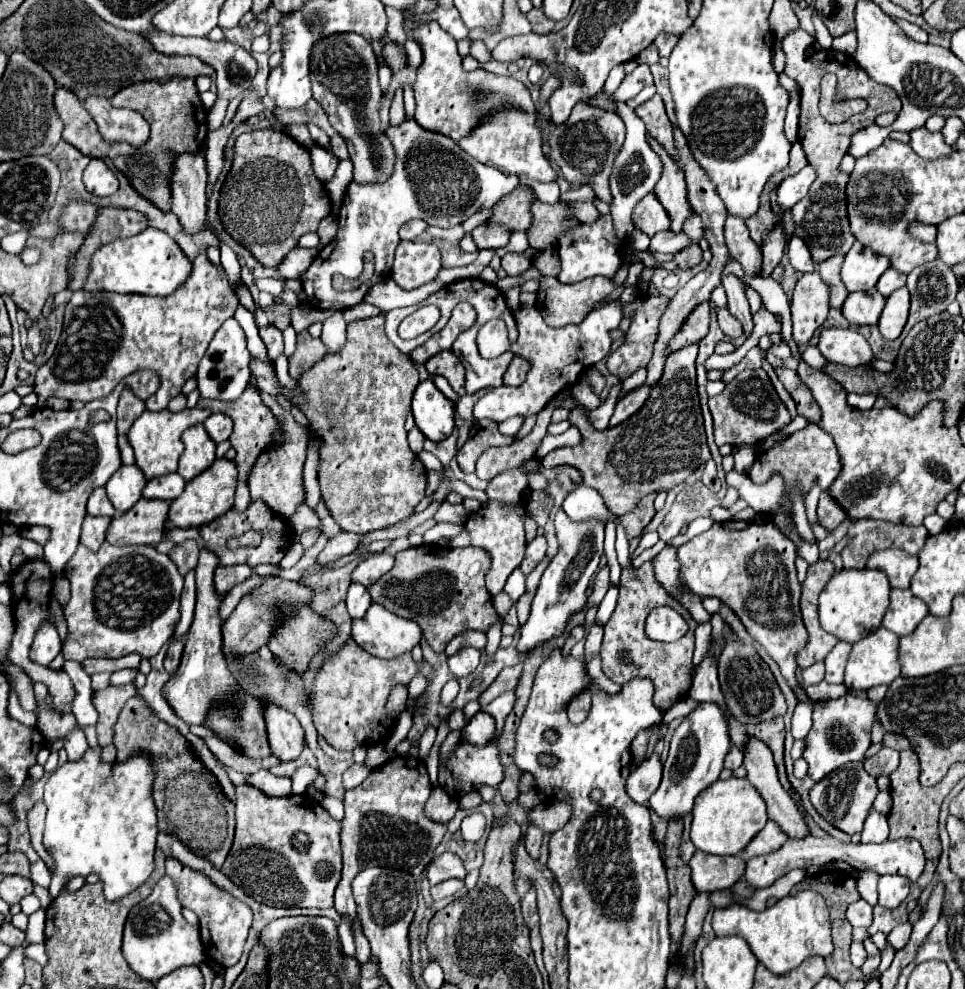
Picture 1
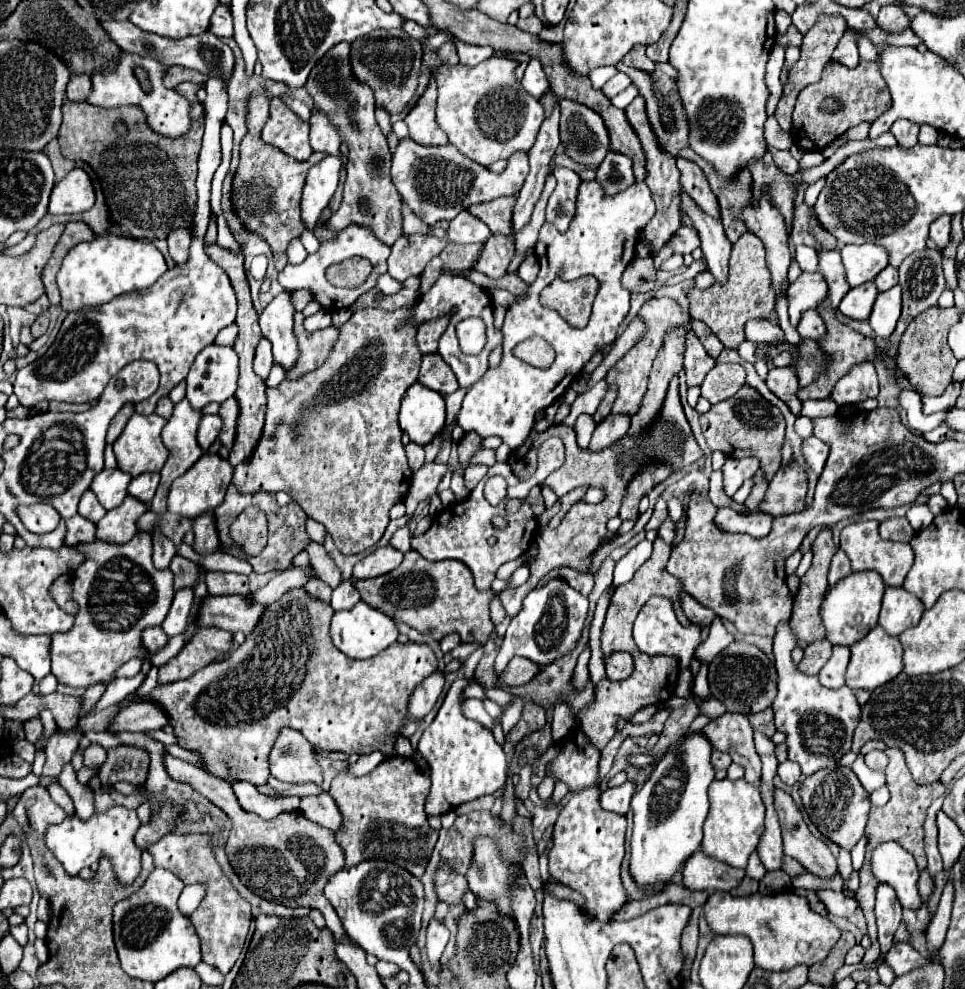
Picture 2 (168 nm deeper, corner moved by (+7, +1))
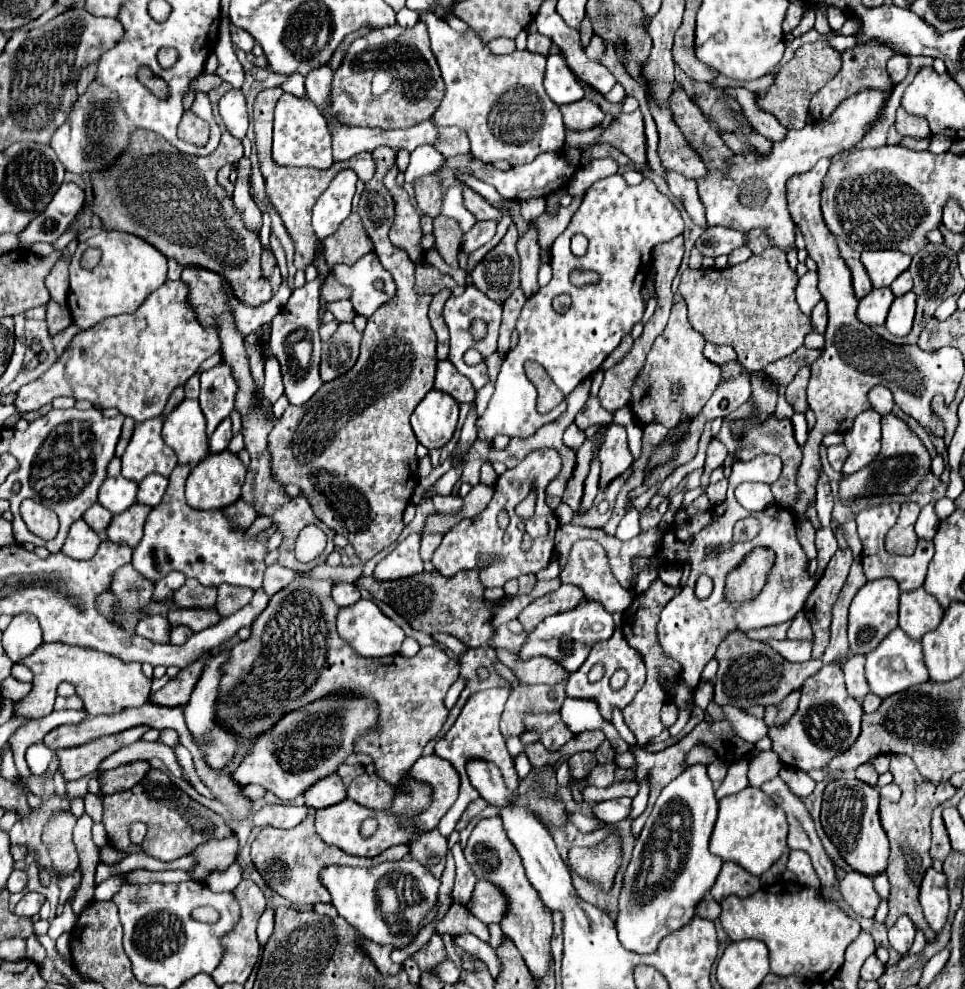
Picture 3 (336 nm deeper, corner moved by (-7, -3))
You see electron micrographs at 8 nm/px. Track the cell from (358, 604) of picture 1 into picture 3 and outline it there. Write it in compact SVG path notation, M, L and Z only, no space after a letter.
M339 581L333 585L333 601L339 605L339 607L347 607L347 605L353 605L355 601L359 601L361 595L359 595L359 589L353 585L353 583L345 583L345 581Z

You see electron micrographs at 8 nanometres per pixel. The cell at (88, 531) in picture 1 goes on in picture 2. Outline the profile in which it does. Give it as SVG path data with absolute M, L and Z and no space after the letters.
M75 515L67 521L67 545L79 545L79 543L93 543L95 541L95 523L89 519L83 519L81 515Z

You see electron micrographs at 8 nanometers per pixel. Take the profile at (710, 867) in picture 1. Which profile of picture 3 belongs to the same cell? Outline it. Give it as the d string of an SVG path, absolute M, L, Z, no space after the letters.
M727 861L723 863L723 869L709 893L715 901L721 901L723 897L729 897L729 895L751 897L759 887L761 887L759 877L747 873L741 865Z

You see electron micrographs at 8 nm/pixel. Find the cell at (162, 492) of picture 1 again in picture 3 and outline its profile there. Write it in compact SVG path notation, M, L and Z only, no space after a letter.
M151 473L139 483L137 501L143 503L143 505L149 505L149 507L157 507L161 503L165 489L167 489L167 479L163 475Z

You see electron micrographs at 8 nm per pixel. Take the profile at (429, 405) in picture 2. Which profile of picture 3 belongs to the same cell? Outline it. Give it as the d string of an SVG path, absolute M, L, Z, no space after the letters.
M431 389L411 415L411 427L417 441L431 449L441 449L457 427L459 403L443 391Z

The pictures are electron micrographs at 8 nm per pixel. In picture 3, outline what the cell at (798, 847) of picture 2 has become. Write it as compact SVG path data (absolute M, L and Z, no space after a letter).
M837 869L839 877L841 877L841 893L845 897L845 901L853 907L853 911L861 917L873 919L875 911L879 907L879 893L873 887L873 879L867 875L861 875L857 871L851 873L843 873L841 869Z

